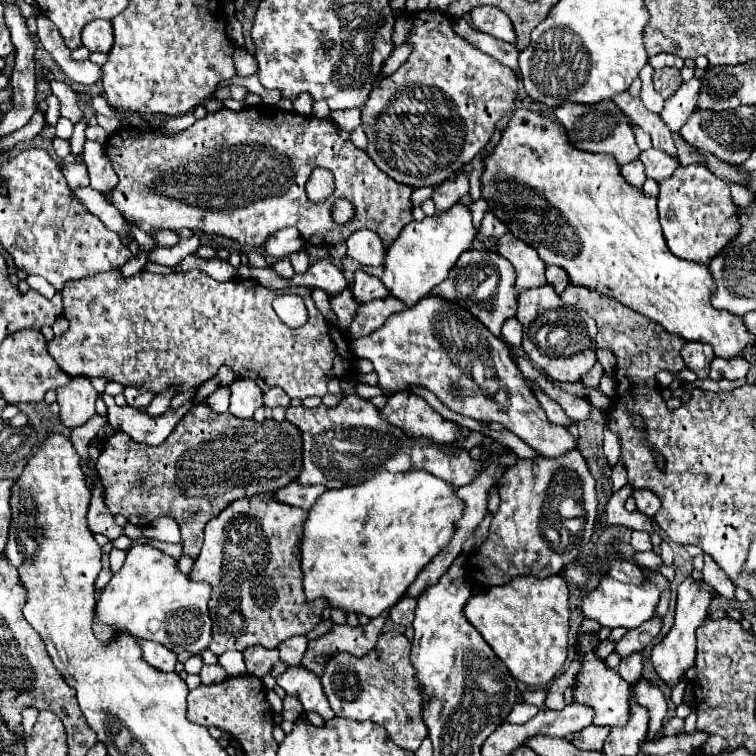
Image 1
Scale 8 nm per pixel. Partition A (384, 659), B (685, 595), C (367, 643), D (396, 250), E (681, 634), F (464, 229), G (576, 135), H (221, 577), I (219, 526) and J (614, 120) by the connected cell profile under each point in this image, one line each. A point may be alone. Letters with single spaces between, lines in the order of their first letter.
A
B E
C
D F
G J
H I

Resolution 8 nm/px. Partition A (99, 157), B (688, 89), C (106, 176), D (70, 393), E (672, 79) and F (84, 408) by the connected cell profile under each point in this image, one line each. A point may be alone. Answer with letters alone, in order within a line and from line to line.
A C
B
D F
E

